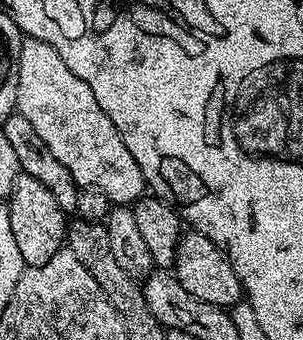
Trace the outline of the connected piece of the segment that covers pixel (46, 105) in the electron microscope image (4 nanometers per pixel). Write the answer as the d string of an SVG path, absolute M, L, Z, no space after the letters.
M23 38L18 51L16 101L17 114L28 117L40 141L44 141L56 161L72 173L79 188L94 186L114 205L133 205L143 198L147 190L146 178L140 173L140 165L136 165L136 157L128 153L128 145L124 145L120 133L116 133L116 125L108 121L108 113L96 105L92 89L68 69L52 45L44 45L39 39Z

